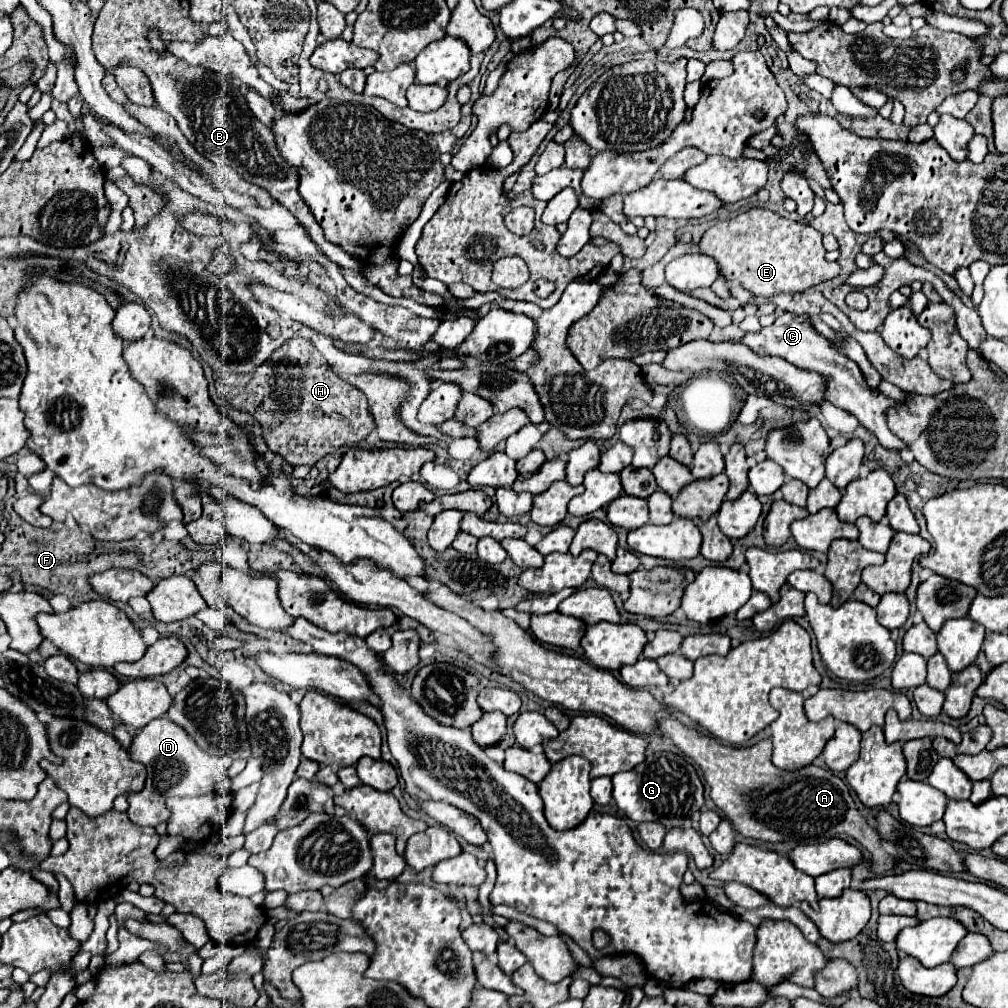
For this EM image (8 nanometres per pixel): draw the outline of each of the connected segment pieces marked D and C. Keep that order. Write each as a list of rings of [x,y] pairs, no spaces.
[[[161,717],[145,725],[131,741],[127,749],[133,761],[139,761],[147,767],[147,783],[139,793],[129,793],[129,819],[135,825],[155,827],[169,819],[167,799],[171,797],[197,797],[215,791],[215,785],[227,777],[231,767],[229,757],[209,755],[201,751],[193,739],[189,739],[183,727],[177,727],[173,721]]]
[[[783,313],[775,319],[773,325],[761,327],[761,331],[757,331],[757,333],[745,333],[741,337],[741,341],[747,347],[751,347],[753,351],[757,351],[757,355],[783,357],[789,363],[793,363],[795,367],[801,367],[807,371],[817,371],[825,379],[825,399],[827,401],[853,413],[863,427],[867,427],[869,431],[875,433],[875,437],[879,439],[879,443],[883,447],[887,447],[887,449],[903,449],[905,447],[905,443],[889,431],[887,421],[885,421],[885,411],[895,405],[893,399],[881,395],[877,389],[871,389],[867,385],[859,365],[853,363],[843,353],[839,353],[839,349],[829,339],[825,339],[821,333],[817,333],[809,315]]]

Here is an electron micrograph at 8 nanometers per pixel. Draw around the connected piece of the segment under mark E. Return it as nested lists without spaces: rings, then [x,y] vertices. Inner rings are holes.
[[[759,207],[709,227],[701,237],[699,251],[717,259],[725,279],[737,281],[755,297],[765,299],[779,293],[803,293],[841,273],[837,261],[825,259],[821,233],[817,229]]]

